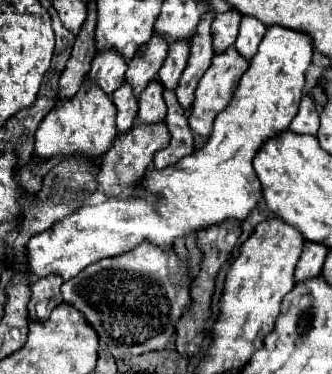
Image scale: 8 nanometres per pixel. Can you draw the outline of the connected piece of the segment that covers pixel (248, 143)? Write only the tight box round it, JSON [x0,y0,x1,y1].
[26,25,314,281]

